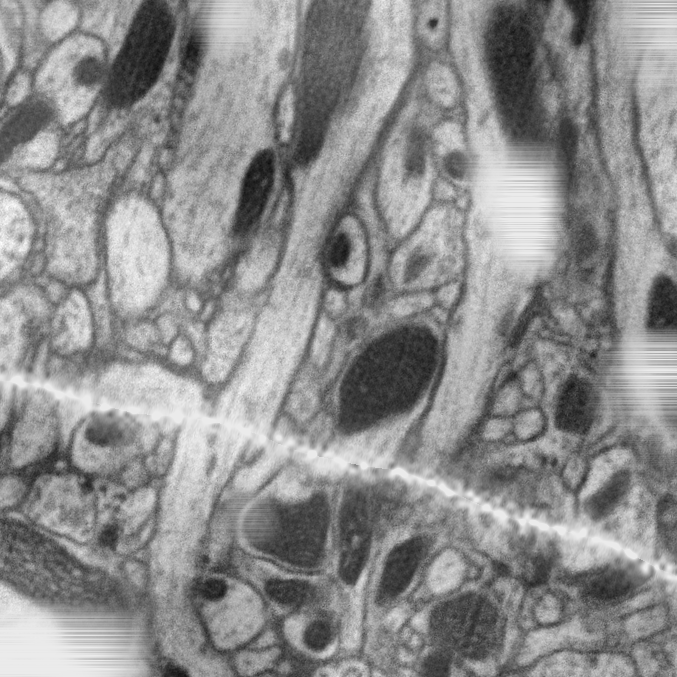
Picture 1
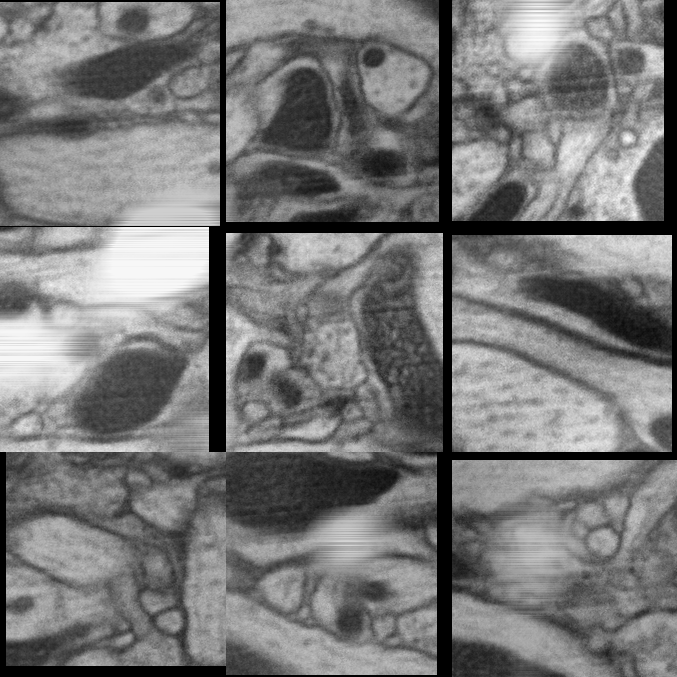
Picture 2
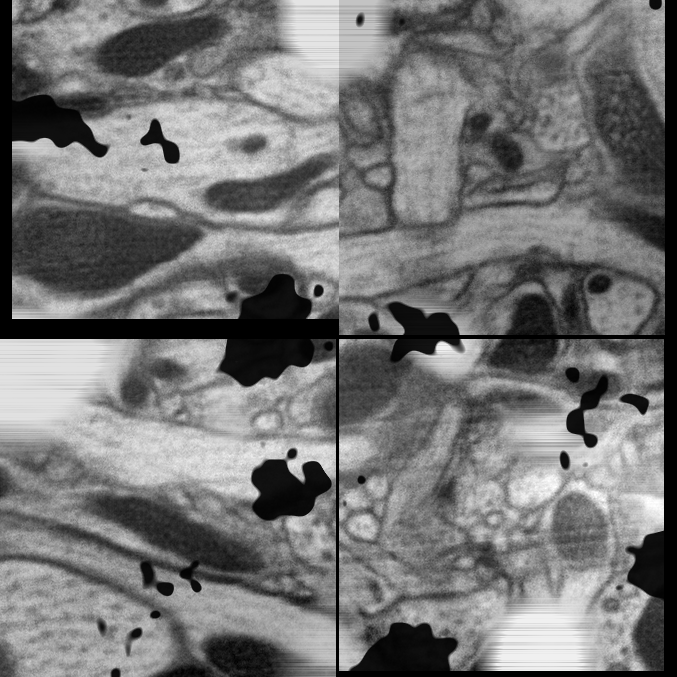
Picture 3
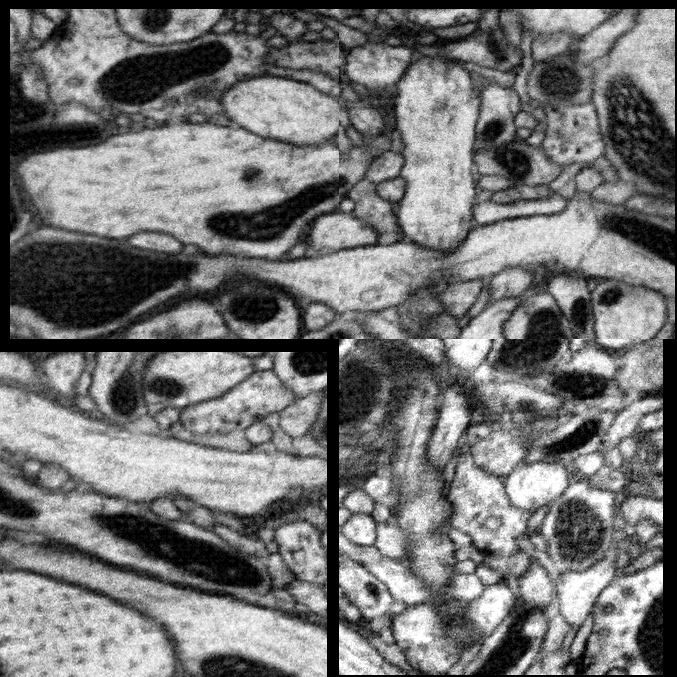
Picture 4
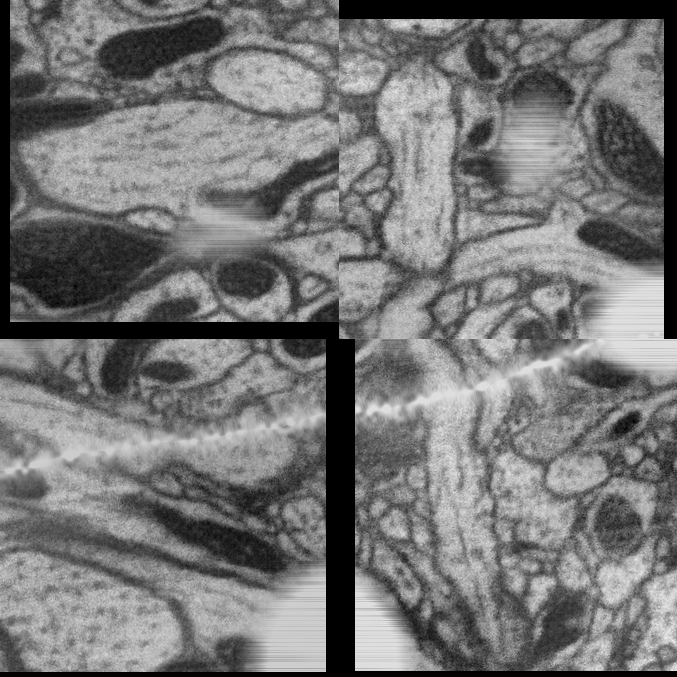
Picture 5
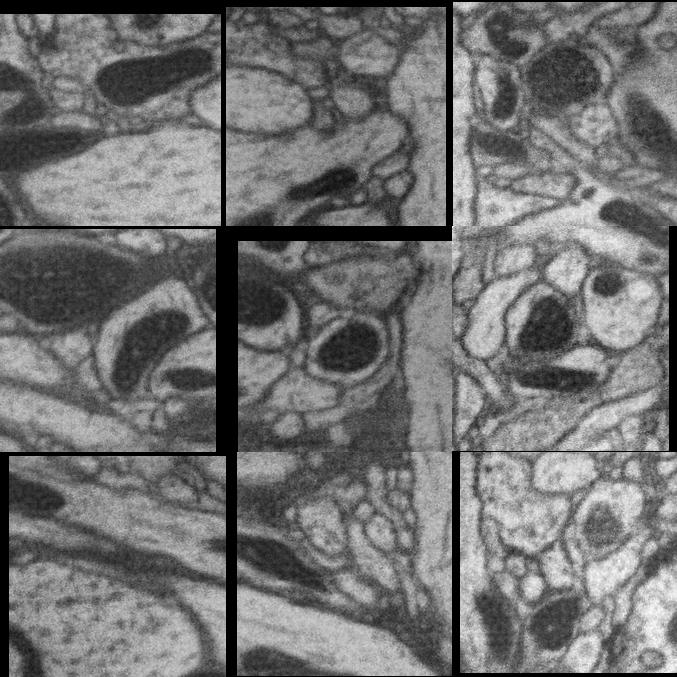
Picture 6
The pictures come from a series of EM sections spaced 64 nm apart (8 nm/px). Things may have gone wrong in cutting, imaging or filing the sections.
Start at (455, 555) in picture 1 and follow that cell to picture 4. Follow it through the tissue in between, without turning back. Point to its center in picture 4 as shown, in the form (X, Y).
(530, 486)

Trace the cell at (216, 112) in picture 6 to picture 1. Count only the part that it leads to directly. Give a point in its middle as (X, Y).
(139, 257)

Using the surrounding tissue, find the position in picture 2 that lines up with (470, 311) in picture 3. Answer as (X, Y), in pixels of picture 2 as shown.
(245, 85)

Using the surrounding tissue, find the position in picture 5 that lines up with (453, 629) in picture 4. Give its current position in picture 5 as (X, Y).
(491, 623)

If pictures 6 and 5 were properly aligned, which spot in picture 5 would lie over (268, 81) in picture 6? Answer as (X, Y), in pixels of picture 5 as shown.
(276, 60)

